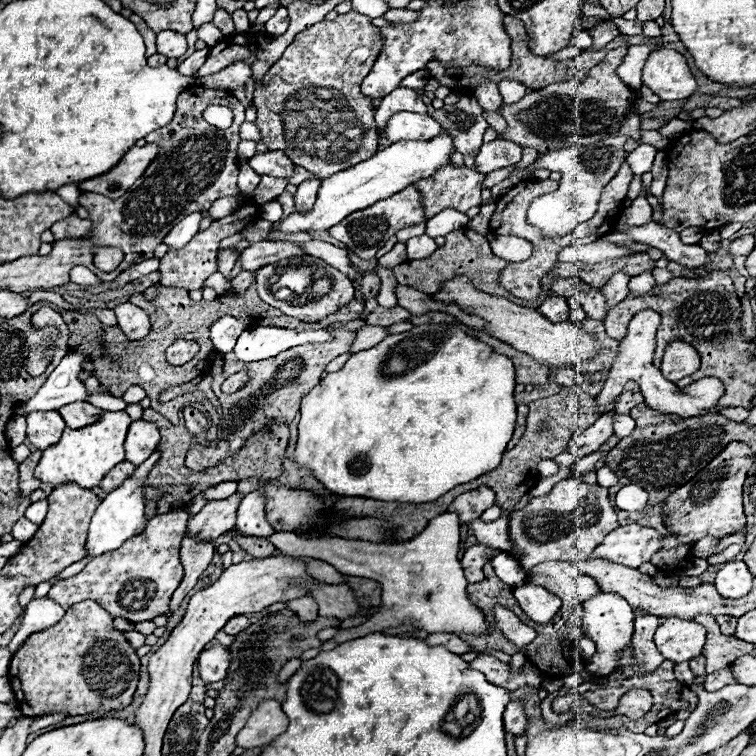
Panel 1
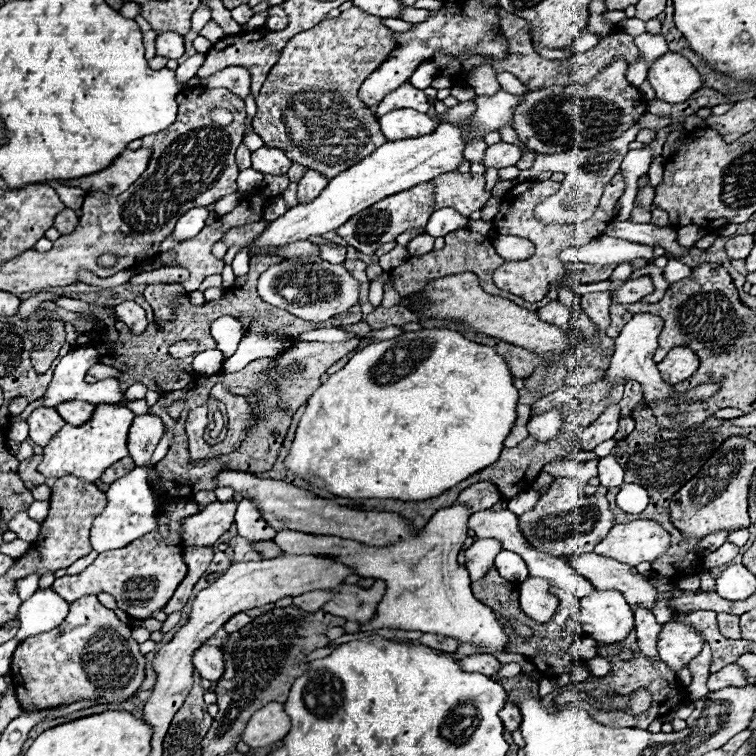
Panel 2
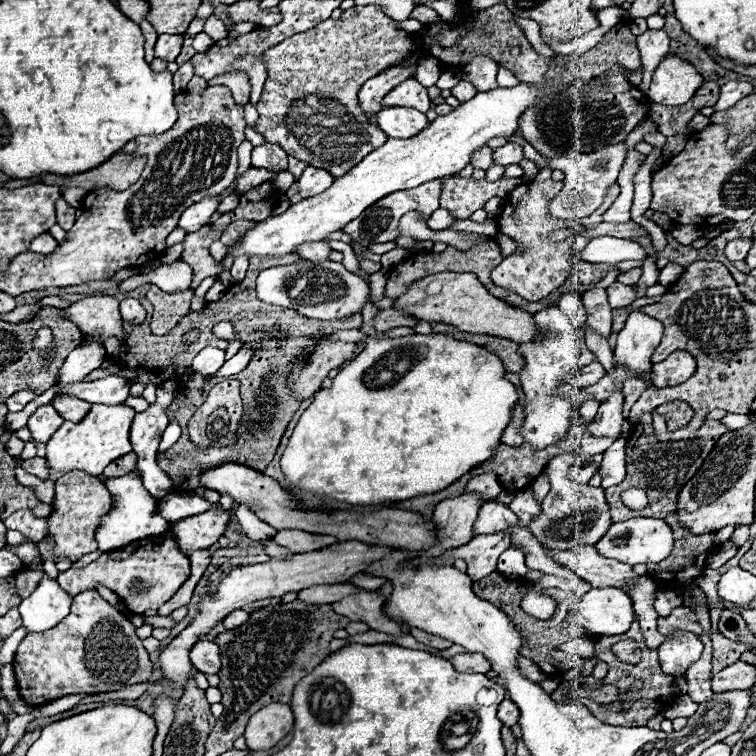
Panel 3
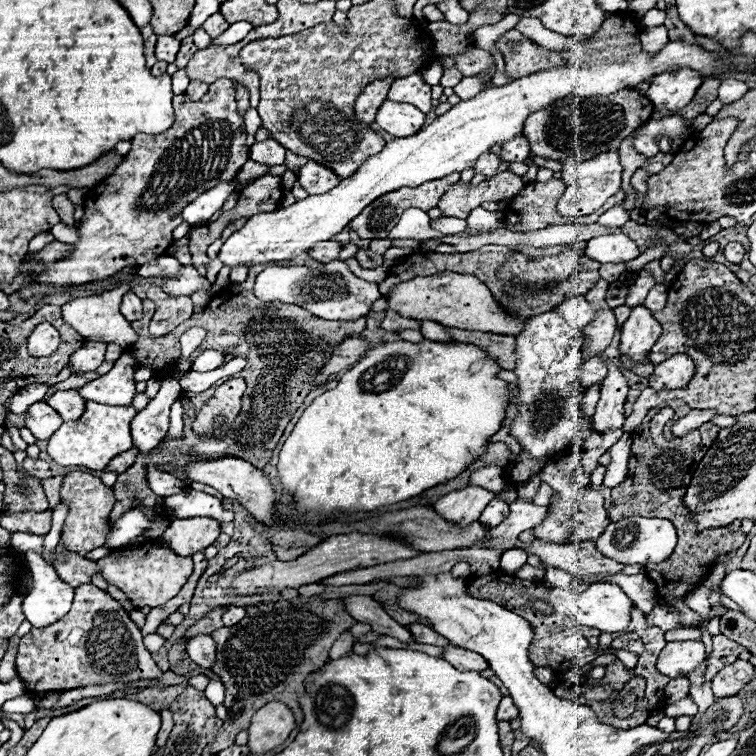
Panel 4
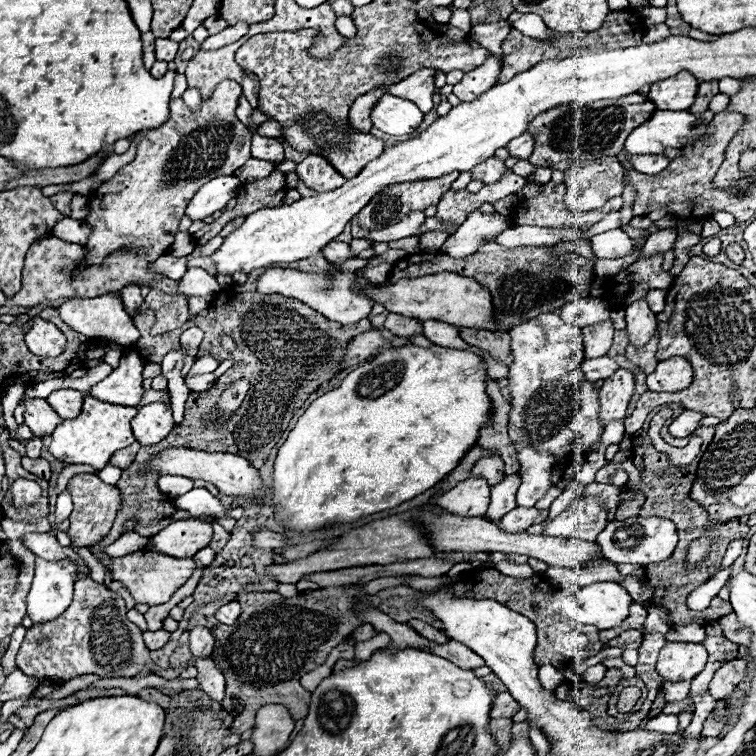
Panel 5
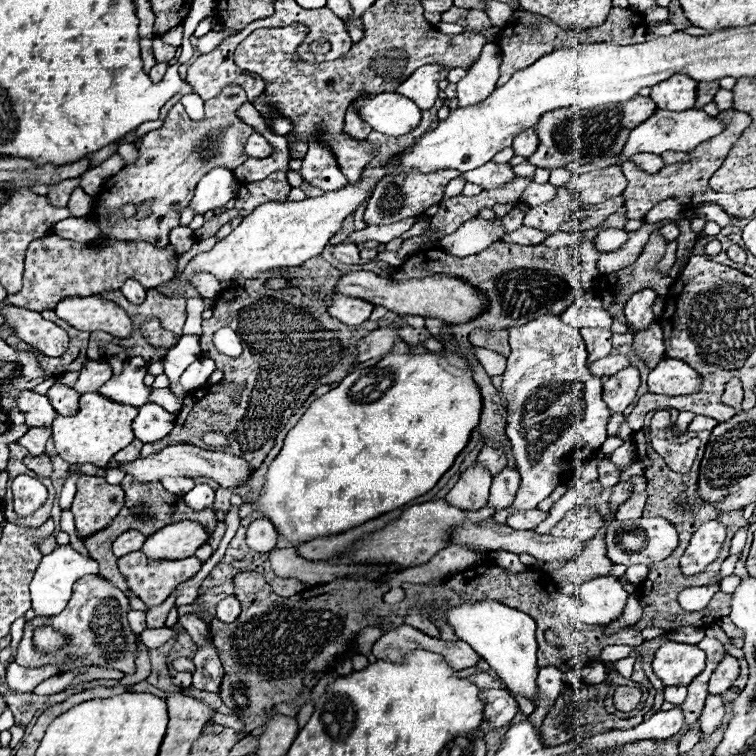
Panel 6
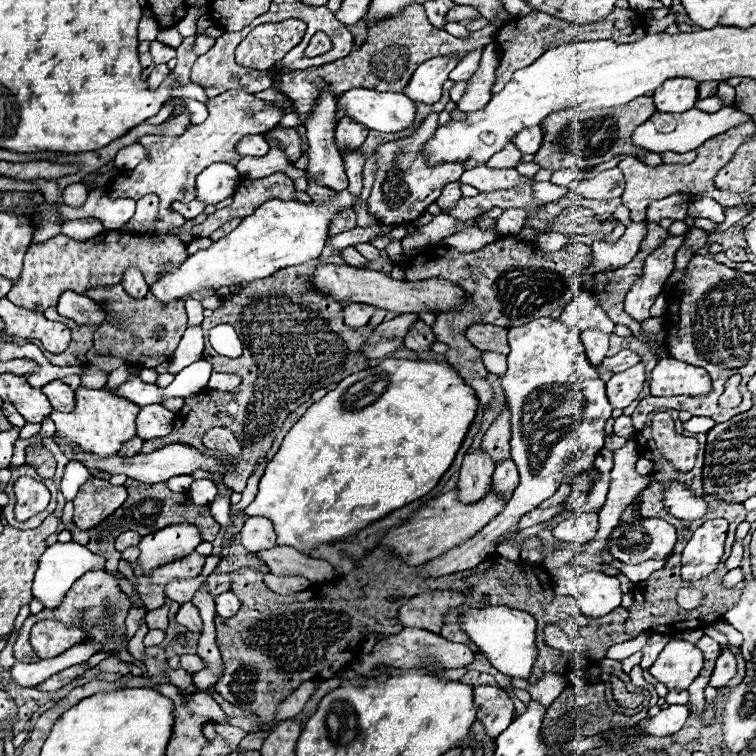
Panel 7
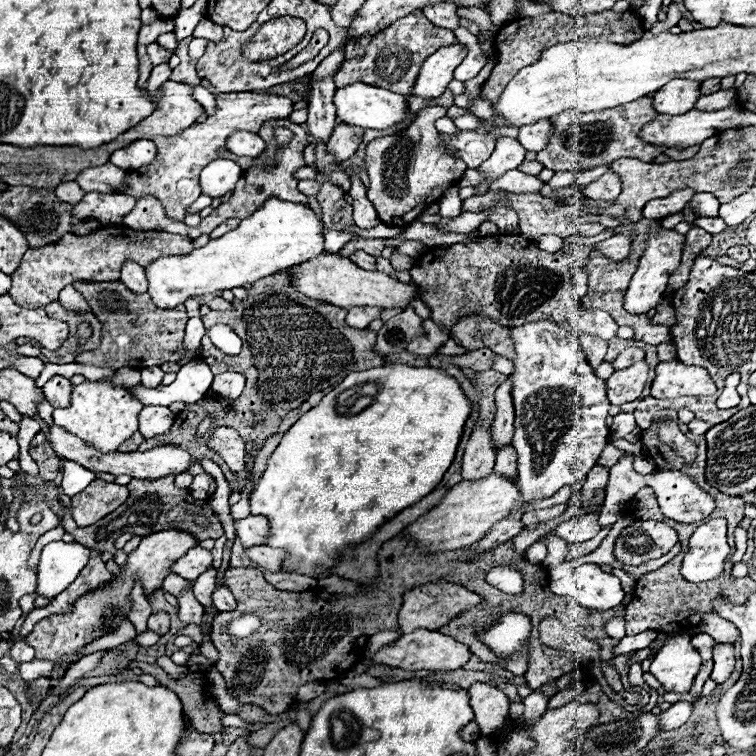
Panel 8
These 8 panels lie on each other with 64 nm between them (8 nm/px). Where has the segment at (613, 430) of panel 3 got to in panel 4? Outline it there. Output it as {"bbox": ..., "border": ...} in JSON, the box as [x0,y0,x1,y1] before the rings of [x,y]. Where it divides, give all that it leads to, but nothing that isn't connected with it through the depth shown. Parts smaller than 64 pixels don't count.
{"bbox":[594,352,628,432],"border":[[[605,352],[598,355],[608,364],[608,375],[602,382],[600,402],[594,412],[594,428],[598,432],[616,430],[624,424],[624,402],[628,396],[628,382],[621,370],[606,356]]]}

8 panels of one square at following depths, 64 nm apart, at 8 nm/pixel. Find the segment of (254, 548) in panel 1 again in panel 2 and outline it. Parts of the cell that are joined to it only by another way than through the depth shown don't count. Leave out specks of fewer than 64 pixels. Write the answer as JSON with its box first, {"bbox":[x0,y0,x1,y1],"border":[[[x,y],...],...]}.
{"bbox":[254,540,280,558],"border":[[[264,540],[264,542],[256,542],[254,548],[266,558],[266,556],[280,556],[280,548],[272,542],[272,540]]]}

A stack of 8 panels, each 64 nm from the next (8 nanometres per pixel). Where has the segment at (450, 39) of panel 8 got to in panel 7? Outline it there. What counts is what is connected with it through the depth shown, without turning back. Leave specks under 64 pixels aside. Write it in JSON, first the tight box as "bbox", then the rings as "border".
{"bbox":[274,4,498,122],"border":[[[412,4],[400,16],[382,20],[380,24],[374,24],[372,28],[368,28],[368,42],[362,44],[360,50],[356,50],[356,52],[348,54],[346,58],[340,58],[332,64],[326,64],[326,66],[316,66],[316,68],[308,68],[304,72],[292,72],[292,74],[278,76],[274,80],[274,88],[280,88],[294,102],[292,110],[300,112],[302,122],[304,122],[312,104],[316,102],[316,96],[320,94],[320,88],[326,88],[328,84],[330,84],[334,96],[340,96],[340,92],[344,92],[348,88],[356,88],[356,86],[380,88],[380,92],[384,92],[384,90],[386,92],[404,92],[412,74],[424,60],[430,60],[432,56],[448,54],[448,52],[456,52],[456,56],[462,58],[472,48],[484,48],[486,44],[494,42],[496,32],[498,32],[498,28],[494,24],[488,24],[486,28],[472,32],[468,40],[462,40],[462,38],[448,34],[446,30],[432,26],[428,22],[428,18],[424,16],[422,4]]]}

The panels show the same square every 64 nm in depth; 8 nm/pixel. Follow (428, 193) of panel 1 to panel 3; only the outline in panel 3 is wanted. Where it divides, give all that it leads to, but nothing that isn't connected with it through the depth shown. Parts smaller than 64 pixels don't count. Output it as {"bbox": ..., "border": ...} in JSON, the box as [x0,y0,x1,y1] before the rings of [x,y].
{"bbox":[440,176,520,220],"border":[[[448,176],[444,178],[440,208],[446,208],[454,218],[466,220],[472,212],[480,210],[490,198],[508,198],[510,192],[520,184],[520,178],[508,176],[502,176],[494,182]]]}

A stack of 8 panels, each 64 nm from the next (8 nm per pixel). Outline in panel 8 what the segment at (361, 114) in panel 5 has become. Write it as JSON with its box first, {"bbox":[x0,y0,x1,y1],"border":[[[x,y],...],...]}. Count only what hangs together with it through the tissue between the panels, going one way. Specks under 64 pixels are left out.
{"bbox":[326,124,362,162],"border":[[[338,124],[326,144],[326,152],[336,158],[336,162],[344,162],[354,156],[358,144],[362,142],[362,128],[354,128],[348,124]]]}

